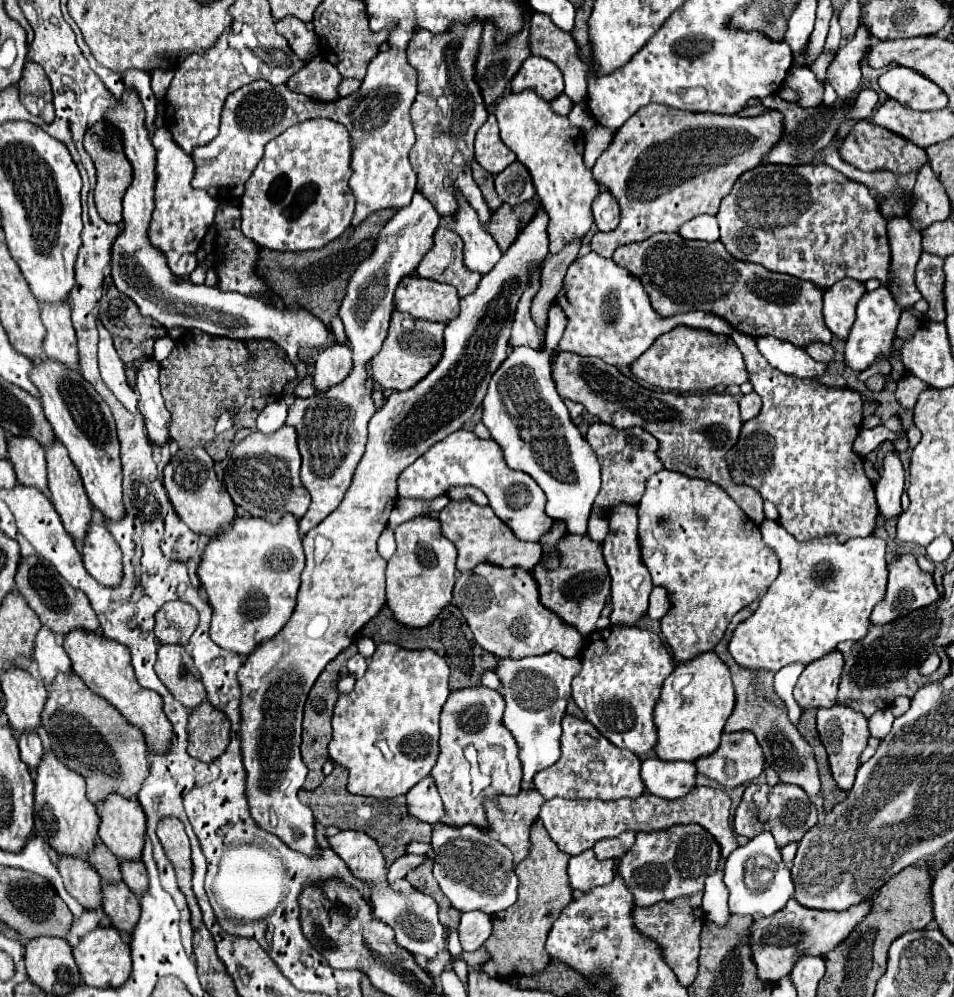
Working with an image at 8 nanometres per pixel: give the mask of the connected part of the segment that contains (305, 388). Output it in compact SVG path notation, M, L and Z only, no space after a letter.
M303 377L301 381L299 381L299 385L295 387L295 391L293 391L293 395L295 397L311 397L311 395L315 395L317 391L315 391L315 387L311 387L311 377Z

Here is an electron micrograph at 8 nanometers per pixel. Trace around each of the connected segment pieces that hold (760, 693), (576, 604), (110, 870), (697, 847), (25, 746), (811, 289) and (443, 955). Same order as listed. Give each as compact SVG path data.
M749 607L741 609L733 617L733 621L729 623L729 627L725 631L725 637L715 647L715 653L731 669L731 677L733 677L733 683L735 683L735 695L737 695L737 703L735 703L735 709L733 709L731 717L727 719L725 731L727 733L743 731L743 729L751 731L757 737L759 745L763 747L767 765L777 771L777 775L781 777L781 781L783 783L795 783L795 785L799 785L813 799L819 793L819 777L817 777L815 755L813 755L811 745L801 737L801 733L797 731L797 727L789 721L789 717L787 717L787 705L785 705L785 701L773 689L773 673L771 671L751 671L751 669L745 669L741 665L737 665L733 661L733 657L729 655L729 651L727 651L727 645L729 645L729 641L733 637L735 627L739 623L743 623L745 619L749 619L749 615L753 615L753 609L749 609Z
M563 535L555 545L559 555L559 567L549 569L543 563L531 569L533 579L539 585L539 601L549 611L557 613L565 623L571 623L583 637L595 631L595 621L601 615L601 609L611 593L609 571L601 555L601 545L595 543L589 535Z
M101 839L95 841L95 847L89 851L87 861L91 863L91 867L101 875L103 881L121 881L121 871L119 871L119 861L117 857L101 843Z
M699 825L671 827L657 833L639 833L633 847L619 859L617 871L633 895L635 907L651 907L683 895L703 891L705 877L717 869L719 845Z
M23 731L19 733L19 749L21 749L21 759L35 769L39 765L39 759L43 755L43 745L41 739L35 731Z
M657 233L643 243L627 243L615 249L613 261L629 269L649 291L651 305L661 315L685 311L711 311L745 335L773 335L797 347L821 341L831 343L831 331L823 323L823 293L813 283L791 275L767 271L763 265L731 259L721 241L687 241L677 233Z
M441 951L441 953L437 953L437 957L433 957L433 959L427 961L427 973L429 973L431 979L439 977L441 971L445 971L447 967L451 967L451 955L449 955L449 951Z

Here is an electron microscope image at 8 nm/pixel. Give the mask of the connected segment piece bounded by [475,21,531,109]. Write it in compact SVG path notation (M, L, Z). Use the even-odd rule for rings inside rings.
M527 21L527 27L523 27L521 35L515 35L515 39L511 39L511 43L507 43L507 47L499 47L493 39L495 37L495 27L491 27L491 23L483 27L479 53L477 53L477 59L475 59L475 81L481 89L481 95L483 95L483 101L487 103L487 109L505 93L507 83L519 71L521 63L531 55L529 47L527 47L527 31L529 31L529 21Z

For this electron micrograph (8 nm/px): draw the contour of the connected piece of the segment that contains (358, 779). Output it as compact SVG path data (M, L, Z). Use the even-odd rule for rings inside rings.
M381 643L377 645L371 661L369 661L369 667L367 667L367 673L355 681L355 687L351 689L351 693L347 695L339 695L337 703L335 703L335 711L333 711L333 719L331 719L331 725L333 725L333 739L329 743L329 757L347 767L349 769L349 783L347 783L347 789L353 793L353 795L365 795L365 797L375 797L375 799L393 799L393 797L399 797L399 795L405 795L415 783L419 783L423 777L429 775L429 771L433 769L435 765L435 759L439 755L439 715L441 715L441 709L449 697L449 667L445 663L443 657L439 657L435 651L409 651L409 649L403 649L395 643Z

